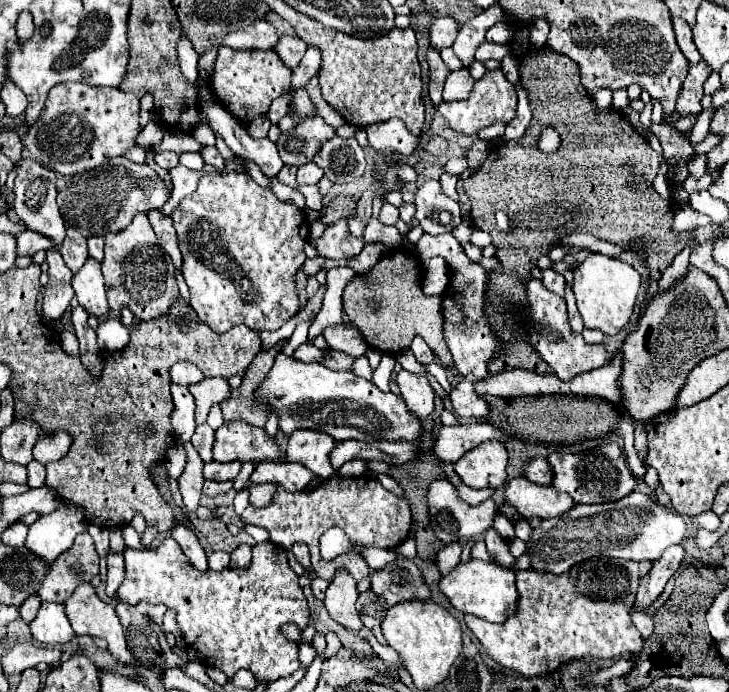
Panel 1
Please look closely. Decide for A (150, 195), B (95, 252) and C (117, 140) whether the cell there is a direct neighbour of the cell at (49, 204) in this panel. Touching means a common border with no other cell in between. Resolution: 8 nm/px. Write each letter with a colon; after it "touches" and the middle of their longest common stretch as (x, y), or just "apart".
A: touches (57, 203)
B: apart
C: touches (43, 165)

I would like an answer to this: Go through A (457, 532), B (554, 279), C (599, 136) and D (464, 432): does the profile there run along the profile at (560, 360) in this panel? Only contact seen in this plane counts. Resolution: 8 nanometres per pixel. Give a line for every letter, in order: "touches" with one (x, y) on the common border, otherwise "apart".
A: apart
B: touches (550, 290)
C: touches (538, 351)
D: apart

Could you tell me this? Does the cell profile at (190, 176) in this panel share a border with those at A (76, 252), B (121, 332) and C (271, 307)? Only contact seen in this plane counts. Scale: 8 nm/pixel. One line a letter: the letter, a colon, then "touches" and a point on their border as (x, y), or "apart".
A: apart
B: apart
C: touches (189, 193)

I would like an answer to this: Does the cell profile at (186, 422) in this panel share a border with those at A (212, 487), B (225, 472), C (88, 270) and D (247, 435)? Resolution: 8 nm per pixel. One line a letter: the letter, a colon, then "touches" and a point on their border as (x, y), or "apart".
A: apart
B: apart
C: apart
D: apart

